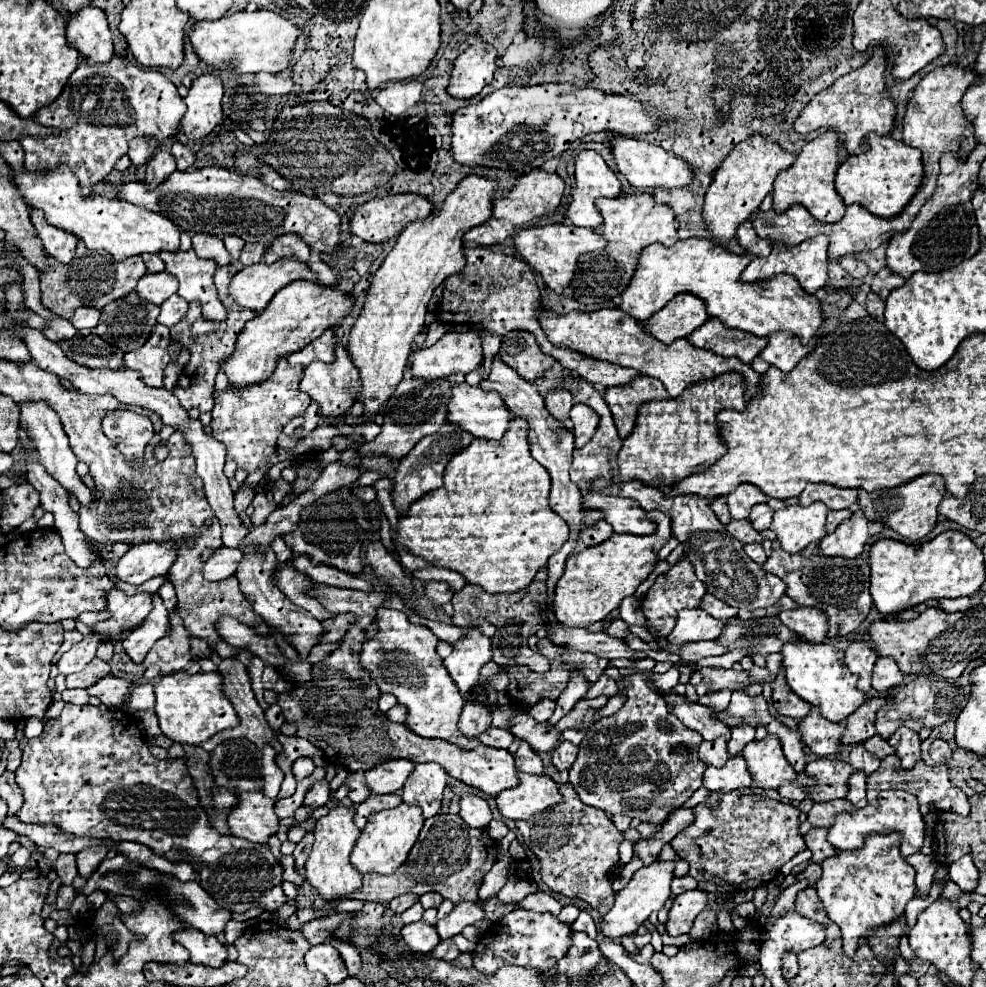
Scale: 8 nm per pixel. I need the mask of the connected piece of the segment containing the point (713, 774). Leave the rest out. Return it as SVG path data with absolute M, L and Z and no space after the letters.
M731 756L727 764L721 768L707 766L703 774L703 786L711 792L727 792L727 790L751 786L751 776L747 774L747 766L743 758Z

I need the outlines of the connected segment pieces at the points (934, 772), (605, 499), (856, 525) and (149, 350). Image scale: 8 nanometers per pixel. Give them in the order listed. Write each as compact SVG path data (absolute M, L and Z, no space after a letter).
M891 754L891 756L881 760L881 766L871 776L867 776L867 800L869 800L869 804L875 804L879 792L883 792L883 790L905 790L905 792L915 794L919 800L919 808L921 808L923 816L927 816L931 810L943 810L943 812L953 810L953 812L959 812L961 816L969 814L969 800L967 800L965 792L961 792L957 786L953 786L949 782L945 764L927 766L923 760L919 760L915 764L915 768L903 770L899 756Z
M587 492L583 496L583 504L591 510L599 510L615 532L651 534L651 530L655 530L649 524L645 512L631 498L615 498L599 492Z
M855 510L851 520L843 522L833 534L827 534L819 544L819 554L823 556L843 556L857 558L863 552L867 540L883 530L881 522L871 522L861 510Z
M157 324L147 338L147 342L135 350L125 354L125 368L137 370L147 386L161 388L163 386L163 370L169 364L167 344L171 340L171 334L167 326Z

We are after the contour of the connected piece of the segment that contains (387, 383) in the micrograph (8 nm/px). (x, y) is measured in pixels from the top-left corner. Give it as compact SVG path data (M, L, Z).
M469 174L445 198L441 210L425 220L411 222L399 234L393 250L383 260L371 280L367 302L351 328L347 352L361 374L361 392L357 402L363 404L363 420L373 420L385 406L395 386L403 380L413 350L415 336L425 328L427 304L433 290L451 274L463 270L463 234L475 226L489 222L493 214L493 196L499 192L499 182Z

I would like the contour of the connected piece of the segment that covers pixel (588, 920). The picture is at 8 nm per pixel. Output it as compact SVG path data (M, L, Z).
M581 910L579 912L579 918L573 922L573 930L575 932L585 932L585 934L589 934L591 938L597 938L597 926L595 926L595 920L593 920L593 916L591 916L591 912L589 910Z

